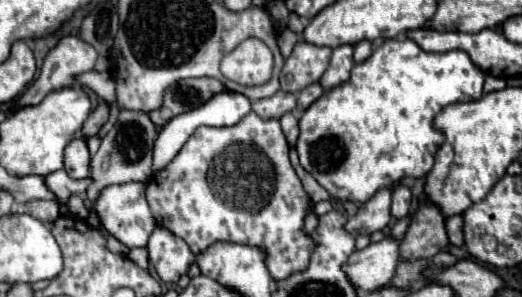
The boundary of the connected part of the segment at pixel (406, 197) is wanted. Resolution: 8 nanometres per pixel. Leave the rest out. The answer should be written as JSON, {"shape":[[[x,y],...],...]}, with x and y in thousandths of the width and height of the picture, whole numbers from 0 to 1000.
{"shape":[[[759,626],[751,646],[751,727],[762,741],[774,734],[785,714],[785,673],[789,673],[789,653],[782,626]]]}

